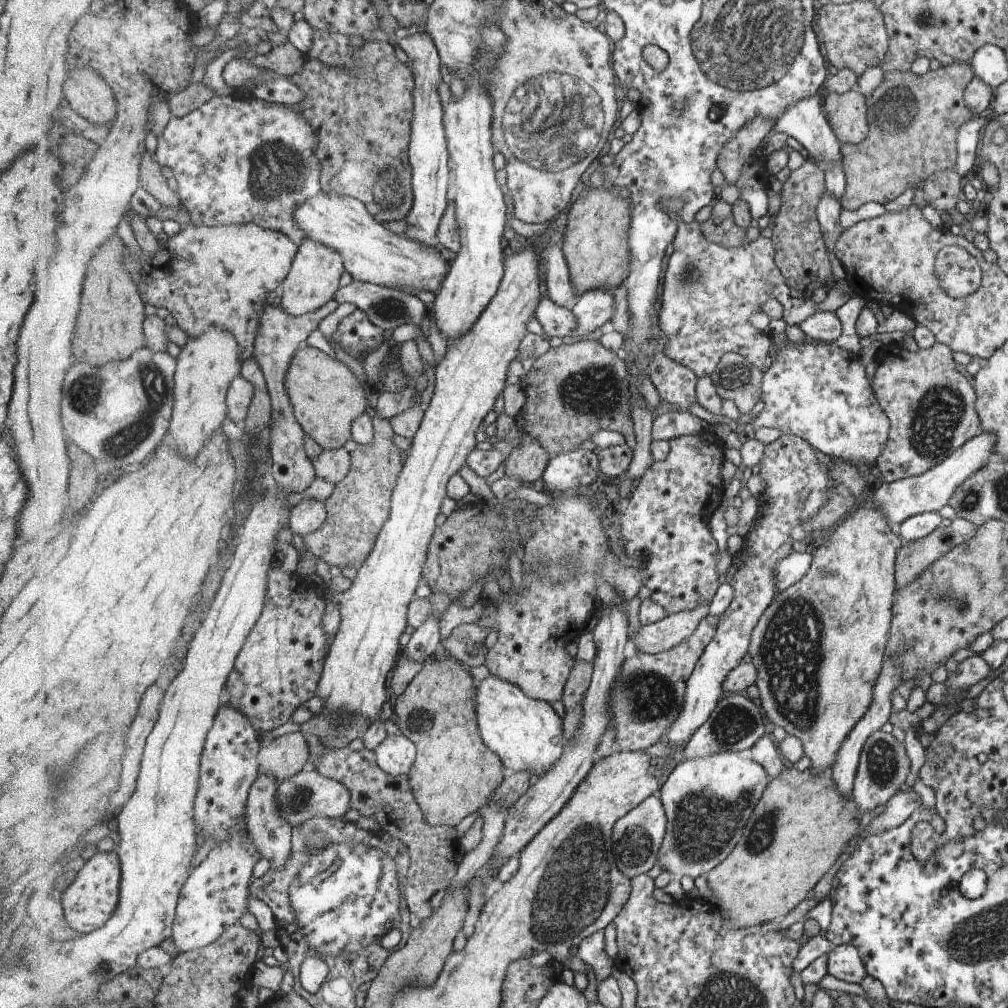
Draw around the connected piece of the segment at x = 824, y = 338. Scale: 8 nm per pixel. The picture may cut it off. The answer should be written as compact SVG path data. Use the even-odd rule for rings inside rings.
M818 311L799 325L807 339L834 344L841 338L841 320L835 312Z

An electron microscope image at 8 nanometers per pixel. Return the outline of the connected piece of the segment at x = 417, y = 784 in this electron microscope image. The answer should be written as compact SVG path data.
M431 657L407 690L396 698L398 732L407 735L407 738L417 746L417 756L410 775L413 798L419 810L423 812L425 822L431 826L454 827L461 824L469 814L490 804L493 794L496 794L496 790L504 781L504 762L500 759L500 755L494 753L484 743L481 736L481 726L478 726L477 716L479 683L471 676L469 667L457 659L453 661L449 657Z

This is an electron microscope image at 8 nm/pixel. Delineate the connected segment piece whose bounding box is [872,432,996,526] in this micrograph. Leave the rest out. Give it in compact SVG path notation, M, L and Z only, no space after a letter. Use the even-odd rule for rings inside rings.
M981 432L981 434L973 436L973 438L969 438L967 442L959 446L944 461L932 466L931 469L919 474L919 476L881 484L872 495L875 498L875 504L879 506L881 514L885 514L885 518L893 526L900 524L913 515L937 512L943 505L948 504L952 494L956 492L957 486L961 486L961 482L965 482L965 478L971 477L977 470L981 470L981 466L988 464L987 459L993 454L993 449L995 448L996 435Z

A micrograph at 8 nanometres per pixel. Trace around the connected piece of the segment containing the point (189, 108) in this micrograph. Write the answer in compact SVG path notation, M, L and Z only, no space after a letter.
M201 81L193 83L185 90L171 93L171 96L168 97L170 112L173 116L181 118L201 108L201 106L209 102L215 94L207 84L203 84Z

